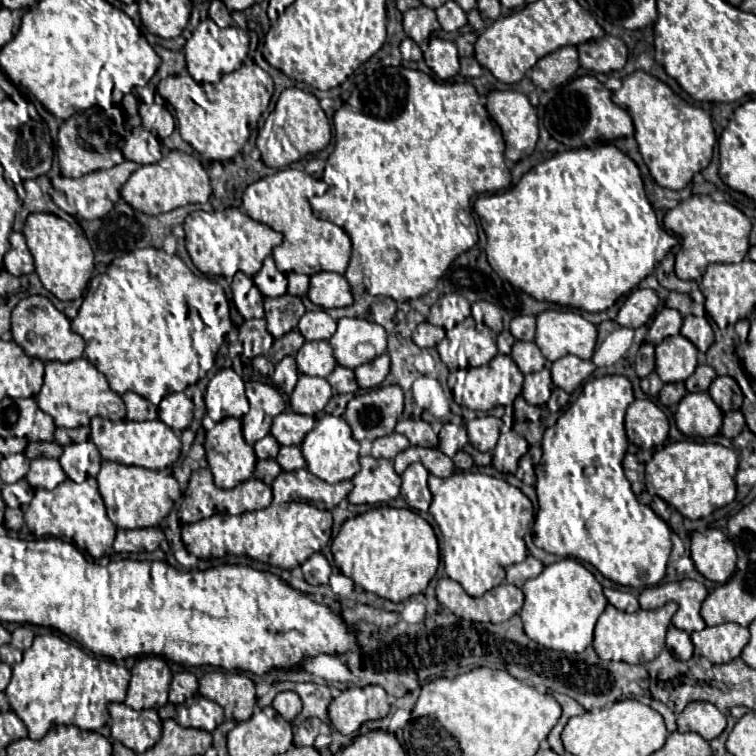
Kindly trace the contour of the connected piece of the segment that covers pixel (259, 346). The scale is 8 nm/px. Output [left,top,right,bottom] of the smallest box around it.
[239,318,274,359]

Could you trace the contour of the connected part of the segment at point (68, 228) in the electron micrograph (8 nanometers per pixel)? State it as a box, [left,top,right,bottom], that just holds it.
[23,214,95,300]

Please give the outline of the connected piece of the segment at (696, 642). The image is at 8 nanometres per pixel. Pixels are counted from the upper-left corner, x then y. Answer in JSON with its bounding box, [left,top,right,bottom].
[691,622,749,664]

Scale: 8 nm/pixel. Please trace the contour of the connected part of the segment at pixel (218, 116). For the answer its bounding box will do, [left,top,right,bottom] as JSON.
[157,62,273,162]

